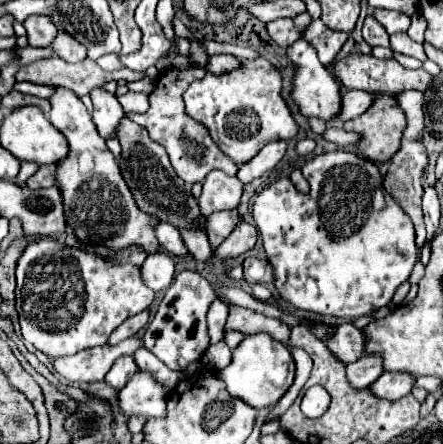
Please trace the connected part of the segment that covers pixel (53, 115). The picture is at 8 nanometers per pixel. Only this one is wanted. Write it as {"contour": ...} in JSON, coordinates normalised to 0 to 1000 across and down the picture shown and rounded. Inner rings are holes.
{"contour":[[[126,196],[122,200],[126,209],[113,214],[113,259],[108,259],[108,273],[122,277],[122,286],[149,309],[153,327],[158,327],[158,349],[131,367],[131,381],[126,381],[126,403],[131,403],[131,417],[135,417],[135,430],[140,430],[140,448],[144,448],[144,471],[149,471],[149,498],[153,507],[167,516],[172,534],[185,543],[185,547],[235,547],[239,556],[257,561],[257,565],[271,565],[280,556],[293,556],[293,552],[316,552],[321,561],[330,561],[334,570],[352,570],[357,565],[357,538],[348,529],[348,507],[357,502],[352,489],[343,484],[330,484],[312,471],[289,417],[280,412],[275,394],[271,394],[271,381],[262,372],[262,358],[253,354],[253,345],[244,340],[239,331],[239,318],[221,304],[221,295],[212,291],[212,277],[208,277],[208,264],[203,255],[194,250],[190,232],[181,227],[181,218],[158,205],[158,200],[144,200],[144,196]]]}

